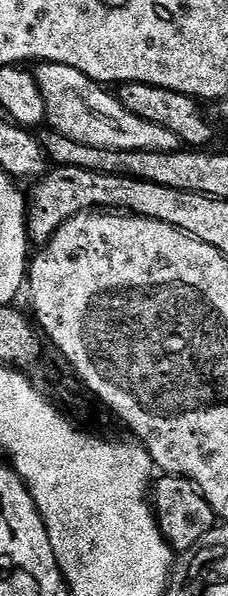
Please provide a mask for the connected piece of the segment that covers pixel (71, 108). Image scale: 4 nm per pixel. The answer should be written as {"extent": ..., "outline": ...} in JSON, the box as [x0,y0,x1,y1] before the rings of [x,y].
{"extent":[33,63,180,151],"outline":[[[38,63],[36,69],[33,77],[46,106],[45,122],[64,137],[72,137],[72,141],[80,141],[80,145],[113,151],[179,150],[180,140],[172,129],[144,121],[144,117],[136,113],[128,113],[117,94],[110,92],[109,95],[103,84],[89,79],[80,69],[59,63]]]}

